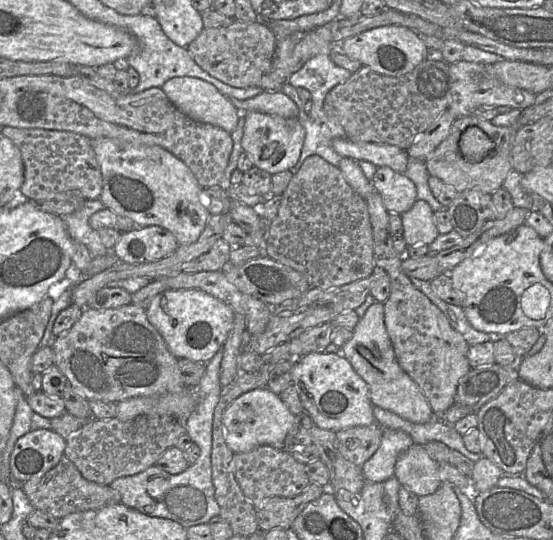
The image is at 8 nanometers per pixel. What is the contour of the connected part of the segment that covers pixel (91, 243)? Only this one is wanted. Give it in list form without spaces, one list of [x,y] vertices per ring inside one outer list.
[[[100,198],[86,200],[79,210],[60,216],[71,239],[86,245],[92,258],[104,256],[109,253],[109,250],[112,250],[104,246],[99,236],[99,231],[93,229],[89,224],[90,217],[104,208],[106,207]]]

